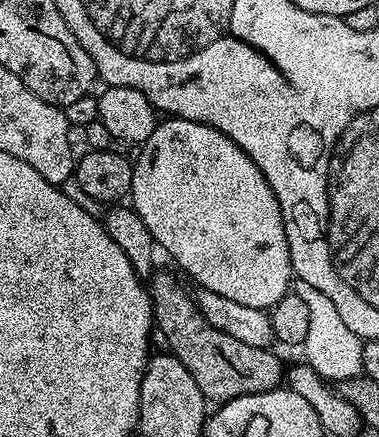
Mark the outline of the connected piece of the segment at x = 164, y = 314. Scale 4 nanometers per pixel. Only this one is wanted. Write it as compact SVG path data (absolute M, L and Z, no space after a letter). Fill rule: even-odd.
M158 271L149 278L148 292L150 309L154 312L153 324L157 332L158 329L162 332L162 337L166 340L165 348L176 359L180 359L184 367L188 367L188 375L196 379L196 387L200 387L207 402L221 403L240 395L256 395L279 388L284 381L284 366L282 367L282 361L274 351L248 347L248 343L240 343L240 339L232 339L232 335L216 331L216 327L212 327L208 319L204 319L197 300L178 282L179 274L174 273Z

